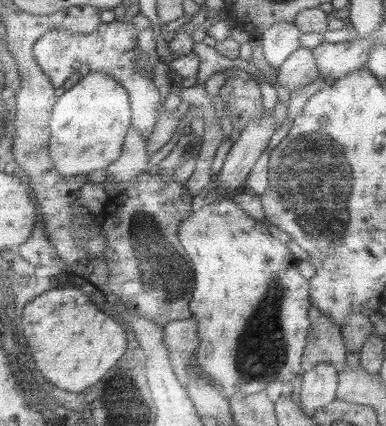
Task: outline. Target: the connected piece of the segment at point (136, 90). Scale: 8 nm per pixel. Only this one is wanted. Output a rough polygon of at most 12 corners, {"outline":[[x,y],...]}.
{"outline":[[131,21],[45,31],[31,52],[55,87],[85,64],[125,91],[147,136],[161,105]]}

